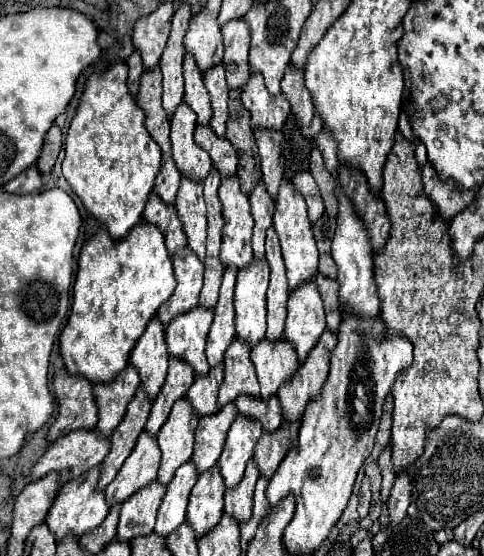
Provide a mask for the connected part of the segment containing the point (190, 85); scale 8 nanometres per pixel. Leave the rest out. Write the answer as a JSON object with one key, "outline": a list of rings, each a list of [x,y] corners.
{"outline":[[[185,55],[183,75],[185,75],[185,105],[189,105],[195,111],[199,125],[209,125],[211,121],[209,93],[205,91],[203,75],[199,73],[191,55]]]}

